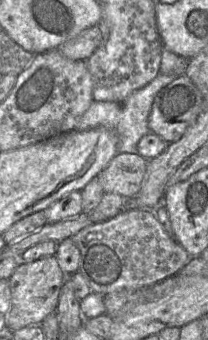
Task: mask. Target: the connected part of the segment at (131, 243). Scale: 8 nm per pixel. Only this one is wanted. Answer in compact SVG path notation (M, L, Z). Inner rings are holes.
M126 208L112 219L92 223L70 238L80 251L78 272L85 277L92 292L102 295L153 285L177 274L191 258L164 230L154 209Z

